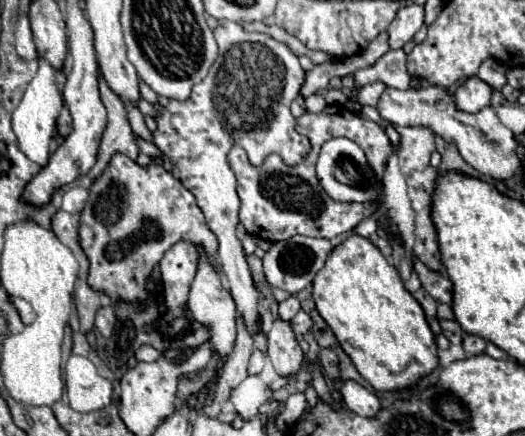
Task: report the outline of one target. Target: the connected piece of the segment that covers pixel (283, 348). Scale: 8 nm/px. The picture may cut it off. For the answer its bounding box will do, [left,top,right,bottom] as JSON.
[267,321,305,375]

